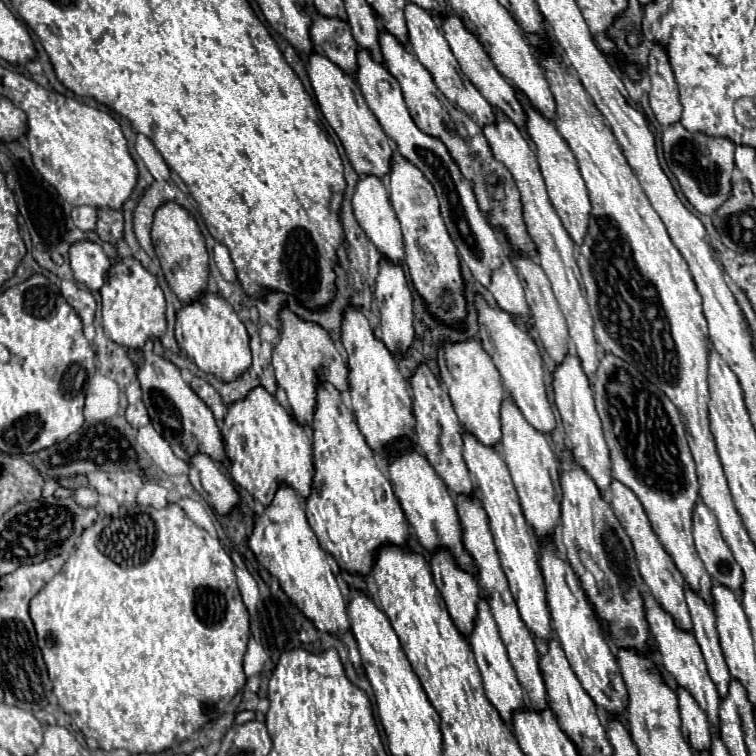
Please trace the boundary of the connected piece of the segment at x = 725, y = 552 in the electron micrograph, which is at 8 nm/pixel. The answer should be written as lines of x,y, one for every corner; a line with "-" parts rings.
698,502
692,516
692,532
694,532
694,544
696,550
710,572
712,580
718,584
724,584
732,588
736,594
740,594
742,584
742,568
736,564
730,548
726,546
720,530
718,520
714,520
714,512
706,508
706,504

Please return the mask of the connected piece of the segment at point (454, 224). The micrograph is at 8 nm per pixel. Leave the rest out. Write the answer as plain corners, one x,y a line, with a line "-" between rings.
366,48
358,50
356,80
360,84
360,90
362,90
362,96
368,104
368,108
374,112
374,116
382,124
384,132
394,140
394,144
398,146
398,152
404,158
408,158
414,166
418,166
426,174
426,178
434,184
448,234
450,234
452,242
456,244
460,258
472,270
474,278
488,292
492,292
494,300
498,302
498,306
502,310
514,314
520,320
526,320
530,316
530,310
524,300
524,290
518,280
516,268
510,262
506,246
502,244
502,240
498,240
498,232
490,226
490,220
486,220
486,214
478,208
474,188
472,188
470,180
464,180
462,172
458,172
458,164
454,164
454,158
450,156
448,148
442,144
442,140
428,136
414,124
414,120
406,108
406,102
402,98
398,80
384,68
382,62
376,62
370,56
370,52
366,52

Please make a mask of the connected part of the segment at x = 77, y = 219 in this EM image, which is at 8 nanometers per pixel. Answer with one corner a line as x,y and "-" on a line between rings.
76,206
76,208
72,208
72,220
84,232
94,230
94,226
96,226
96,210
90,208
90,206

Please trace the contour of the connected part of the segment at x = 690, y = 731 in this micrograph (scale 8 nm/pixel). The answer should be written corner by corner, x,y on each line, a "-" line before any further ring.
678,686
676,692
680,700
684,738
694,750
708,750
712,744
712,734
710,734
710,722
706,718
706,712
702,712
698,702
692,698
692,694
686,688

